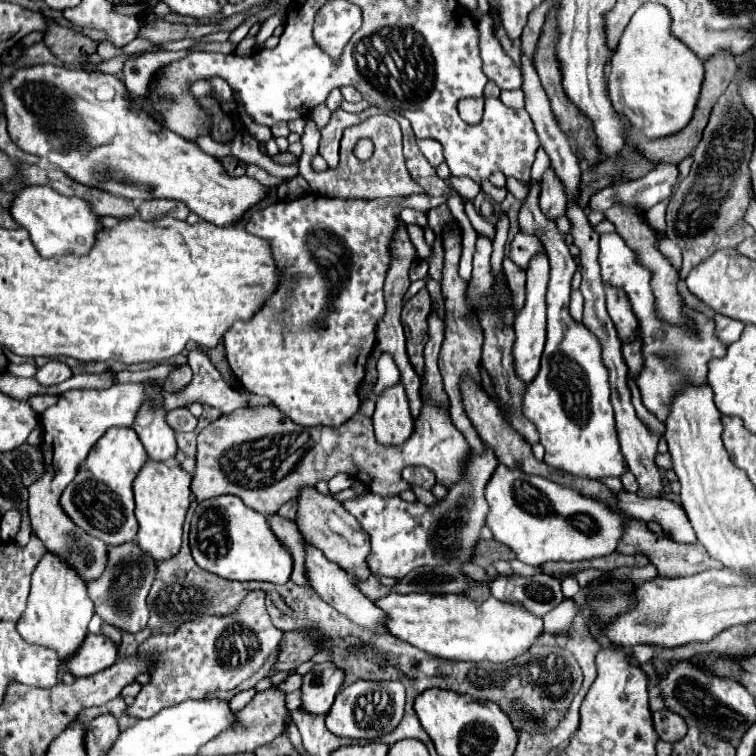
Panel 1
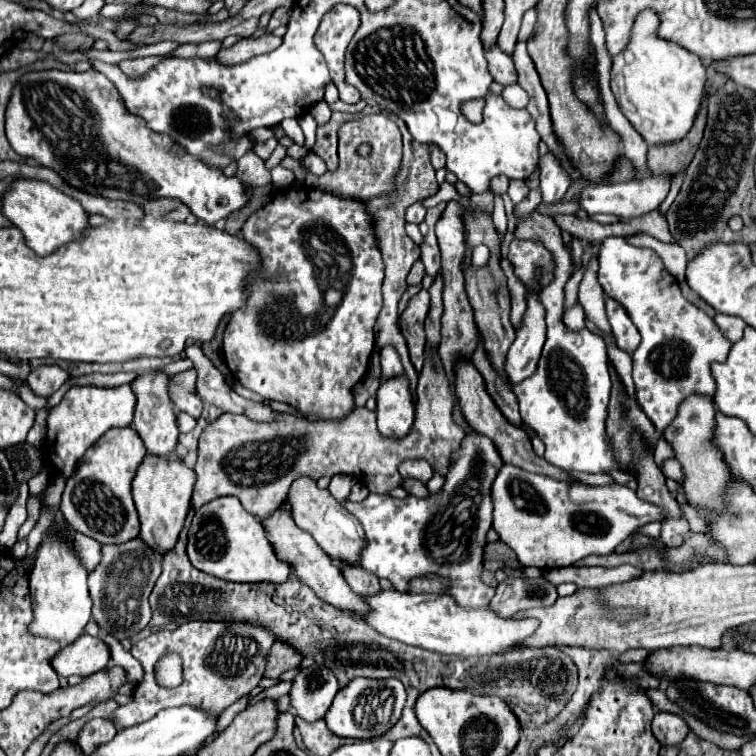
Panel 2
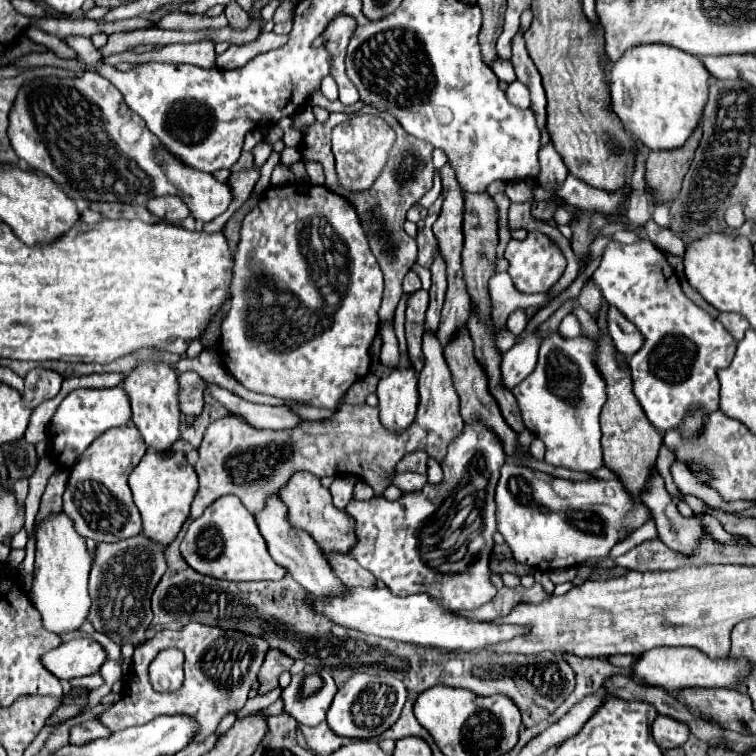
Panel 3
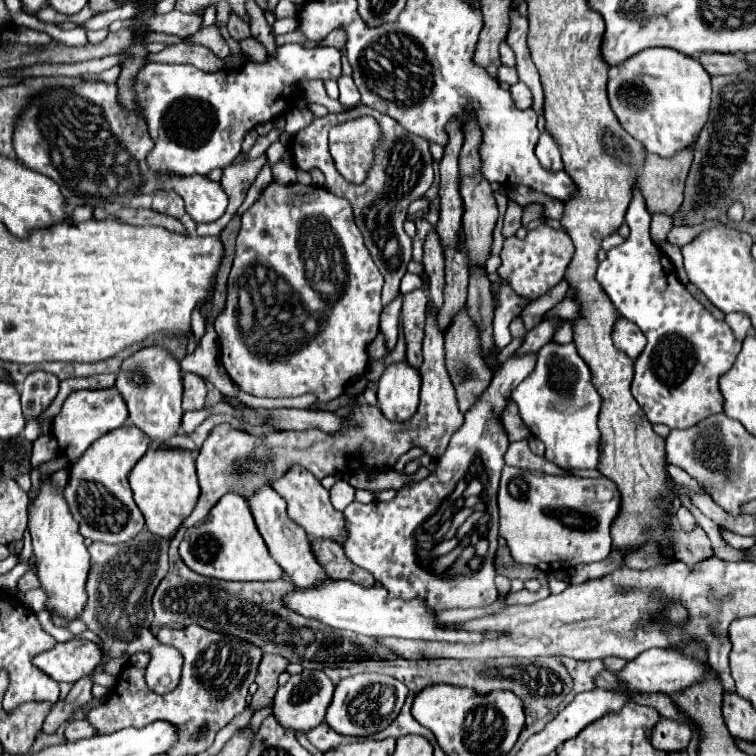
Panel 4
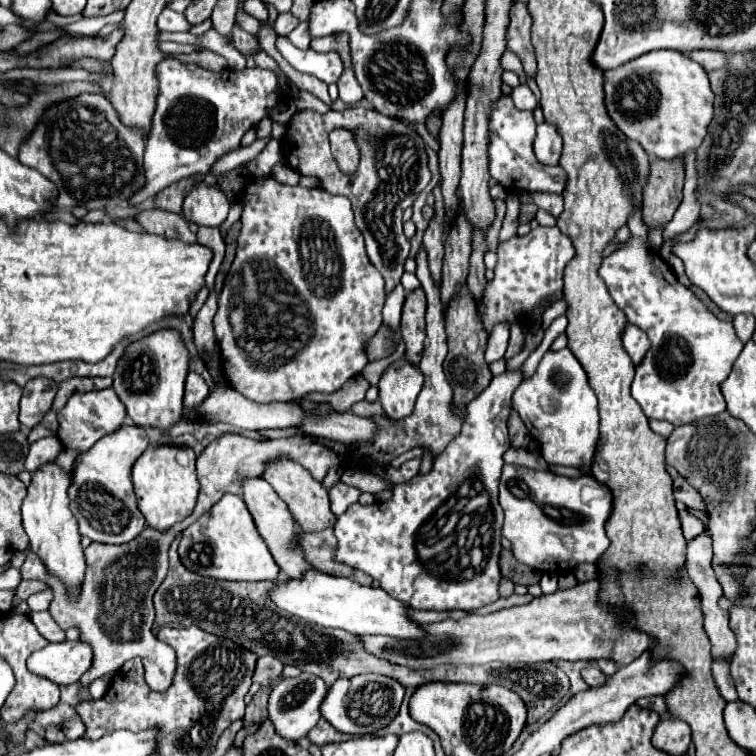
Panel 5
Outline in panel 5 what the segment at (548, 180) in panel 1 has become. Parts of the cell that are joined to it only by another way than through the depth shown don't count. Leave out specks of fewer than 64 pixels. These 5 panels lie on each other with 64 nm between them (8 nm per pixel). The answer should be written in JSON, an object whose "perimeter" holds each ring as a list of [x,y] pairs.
{"perimeter":[[[548,122],[538,124],[536,138],[534,138],[536,158],[542,164],[556,166],[558,158],[560,158],[560,150],[562,150],[562,138],[558,134],[558,128],[554,124],[548,124]]]}

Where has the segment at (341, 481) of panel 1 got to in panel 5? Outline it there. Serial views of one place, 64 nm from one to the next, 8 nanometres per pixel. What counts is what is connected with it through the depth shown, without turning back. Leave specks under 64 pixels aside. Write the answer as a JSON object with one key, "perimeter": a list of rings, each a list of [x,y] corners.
{"perimeter":[[[341,482],[335,484],[328,492],[330,492],[330,504],[332,504],[330,510],[336,516],[344,514],[352,504],[356,504],[358,502],[358,496],[362,494],[362,490]]]}

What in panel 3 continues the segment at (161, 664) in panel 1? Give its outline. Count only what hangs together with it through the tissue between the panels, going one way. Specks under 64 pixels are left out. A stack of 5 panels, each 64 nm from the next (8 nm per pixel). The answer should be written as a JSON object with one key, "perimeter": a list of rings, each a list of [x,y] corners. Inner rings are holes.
{"perimeter":[[[196,622],[184,626],[182,630],[160,630],[154,638],[134,648],[132,674],[124,680],[122,698],[108,710],[98,714],[98,720],[108,730],[118,732],[130,726],[146,724],[160,714],[188,714],[190,718],[196,718],[196,722],[200,722],[198,742],[202,742],[216,732],[220,720],[226,714],[242,710],[248,700],[248,692],[258,678],[258,670],[264,662],[264,652],[268,652],[268,644],[262,638],[252,638],[242,632],[230,630],[226,632]],[[162,648],[180,648],[186,654],[184,684],[170,694],[154,692],[148,682],[148,664]]]}

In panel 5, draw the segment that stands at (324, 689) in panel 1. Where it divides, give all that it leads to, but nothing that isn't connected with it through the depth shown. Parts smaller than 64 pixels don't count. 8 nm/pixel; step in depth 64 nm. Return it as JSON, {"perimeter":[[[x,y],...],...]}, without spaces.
{"perimeter":[[[304,672],[296,678],[288,678],[288,680],[282,680],[280,684],[276,684],[268,698],[268,718],[274,724],[276,732],[282,738],[294,740],[294,742],[298,742],[300,738],[306,738],[308,732],[320,720],[320,704],[326,696],[326,690],[328,690],[328,686],[318,676],[304,674]]]}

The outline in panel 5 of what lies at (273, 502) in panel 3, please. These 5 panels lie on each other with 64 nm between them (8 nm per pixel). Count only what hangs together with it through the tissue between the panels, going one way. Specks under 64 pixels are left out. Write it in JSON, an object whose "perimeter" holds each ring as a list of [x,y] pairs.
{"perimeter":[[[244,478],[242,480],[242,498],[246,502],[248,512],[252,514],[254,522],[256,522],[260,536],[264,538],[264,542],[268,544],[268,550],[272,552],[276,564],[280,566],[280,570],[284,570],[290,578],[300,578],[306,570],[310,570],[312,566],[304,560],[304,554],[298,546],[296,522],[294,522],[292,514],[288,514],[288,506],[284,506],[282,498],[272,490],[272,486],[264,478]]]}

